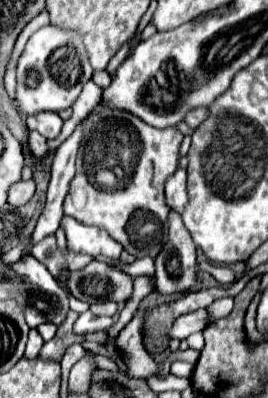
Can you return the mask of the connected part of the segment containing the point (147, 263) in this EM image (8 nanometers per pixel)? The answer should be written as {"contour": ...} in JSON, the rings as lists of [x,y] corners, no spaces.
{"contour":[[[151,257],[135,259],[131,265],[125,265],[125,263],[119,263],[119,261],[109,261],[109,259],[101,259],[101,261],[105,261],[105,263],[115,263],[117,267],[123,267],[123,271],[131,271],[133,277],[139,277],[139,275],[153,275],[153,273],[155,273],[153,259],[151,259]]]}

